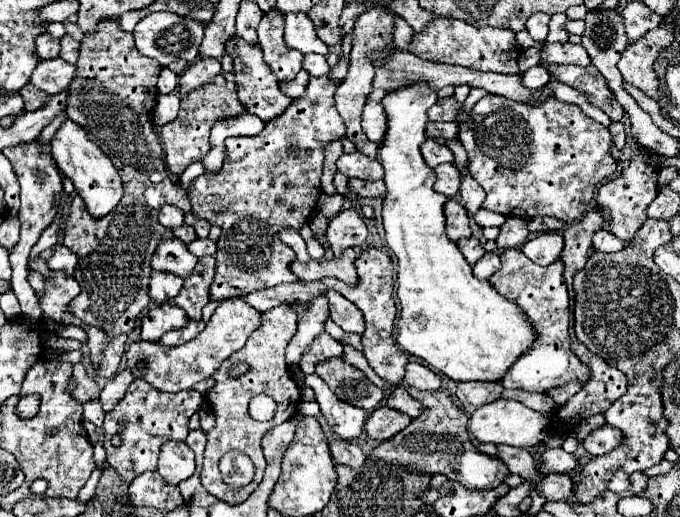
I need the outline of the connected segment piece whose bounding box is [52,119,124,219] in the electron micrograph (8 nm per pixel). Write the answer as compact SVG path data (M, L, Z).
M66 119L62 123L62 127L56 131L56 135L52 139L52 157L56 159L64 177L68 177L74 183L76 195L82 197L86 211L94 219L108 215L120 203L124 189L122 189L122 179L120 179L118 171L114 169L112 161L98 147L94 147L94 143L90 143L90 139L86 139L86 131L82 131L82 127L78 127L74 121Z

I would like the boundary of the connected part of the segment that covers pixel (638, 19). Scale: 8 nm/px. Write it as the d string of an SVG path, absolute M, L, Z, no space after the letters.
M628 1L622 11L622 17L630 41L640 39L646 31L650 31L650 27L658 27L662 21L662 17L654 15L642 1Z

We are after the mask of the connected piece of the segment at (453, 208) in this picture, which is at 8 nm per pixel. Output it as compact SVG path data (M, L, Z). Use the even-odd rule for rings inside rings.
M448 199L446 201L444 215L446 215L446 235L452 241L458 241L462 237L470 237L468 213L466 213L466 209L456 199Z

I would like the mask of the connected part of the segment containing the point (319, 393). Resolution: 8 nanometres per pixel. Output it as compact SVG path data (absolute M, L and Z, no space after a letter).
M316 373L308 375L306 383L310 383L310 387L314 389L316 401L320 405L320 411L322 411L324 419L328 421L330 429L346 441L356 439L362 433L366 413L360 407L354 407L354 405L348 405L348 403L342 403L340 399L336 399L336 395L330 391L330 387Z

